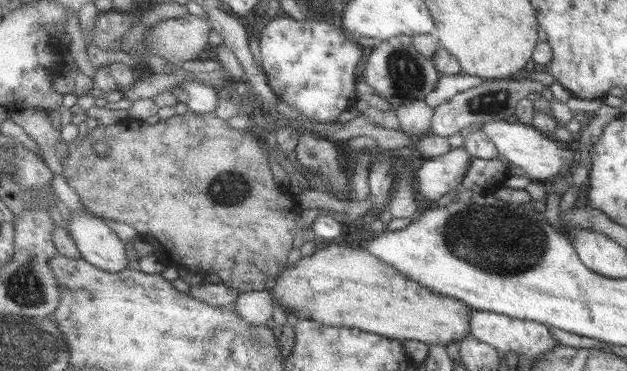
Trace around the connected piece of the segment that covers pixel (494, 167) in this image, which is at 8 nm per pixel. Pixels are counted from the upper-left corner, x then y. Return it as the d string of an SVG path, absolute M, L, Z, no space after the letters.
M473 157L460 188L478 194L492 193L501 188L510 176L509 163L506 161Z

